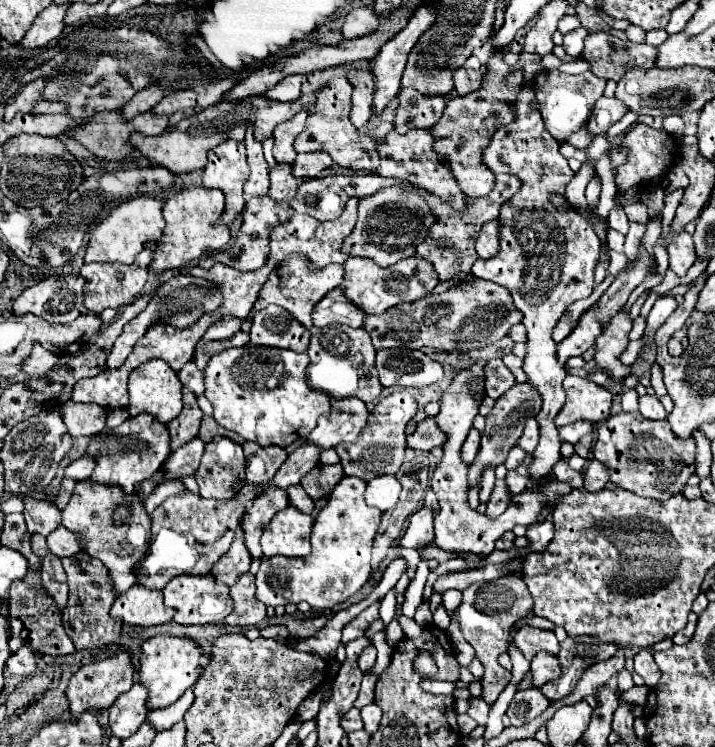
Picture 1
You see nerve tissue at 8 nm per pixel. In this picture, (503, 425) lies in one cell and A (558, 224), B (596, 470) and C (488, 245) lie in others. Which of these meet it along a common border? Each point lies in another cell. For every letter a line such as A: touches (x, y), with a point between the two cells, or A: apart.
A: touches (538, 394)
B: apart
C: apart

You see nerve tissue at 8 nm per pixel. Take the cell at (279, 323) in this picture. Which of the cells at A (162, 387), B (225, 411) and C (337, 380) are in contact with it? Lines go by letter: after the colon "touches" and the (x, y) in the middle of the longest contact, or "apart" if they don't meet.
A: apart
B: touches (276, 347)
C: touches (309, 340)

